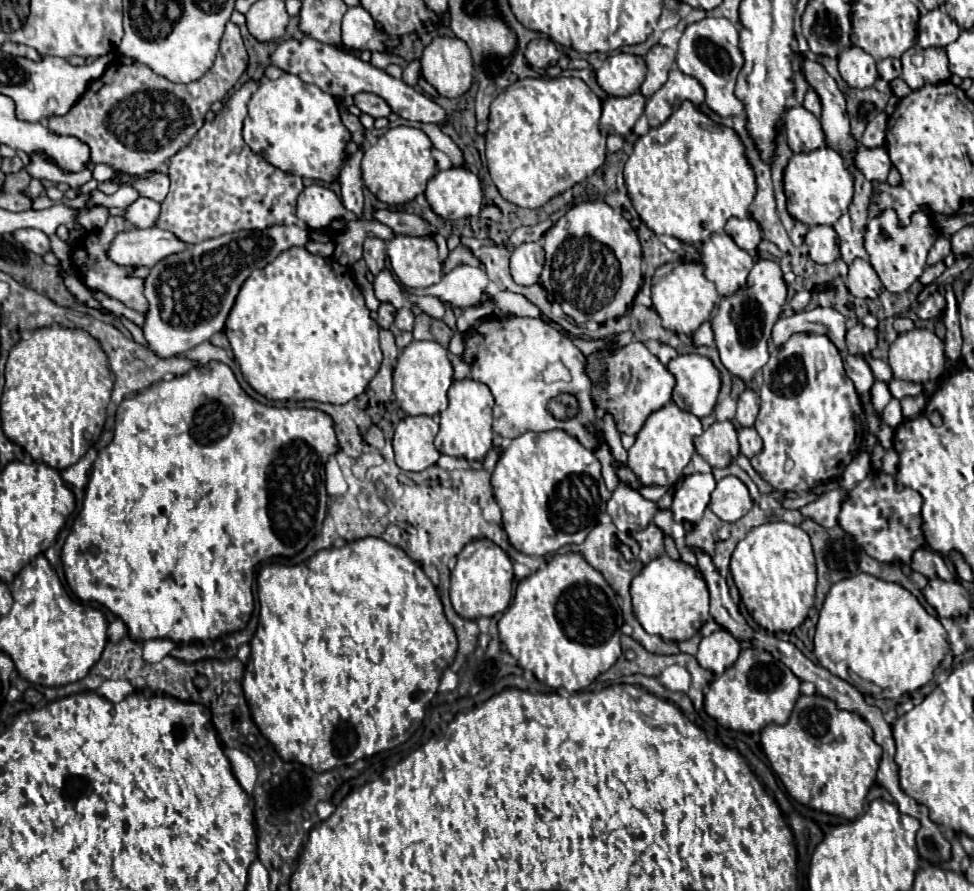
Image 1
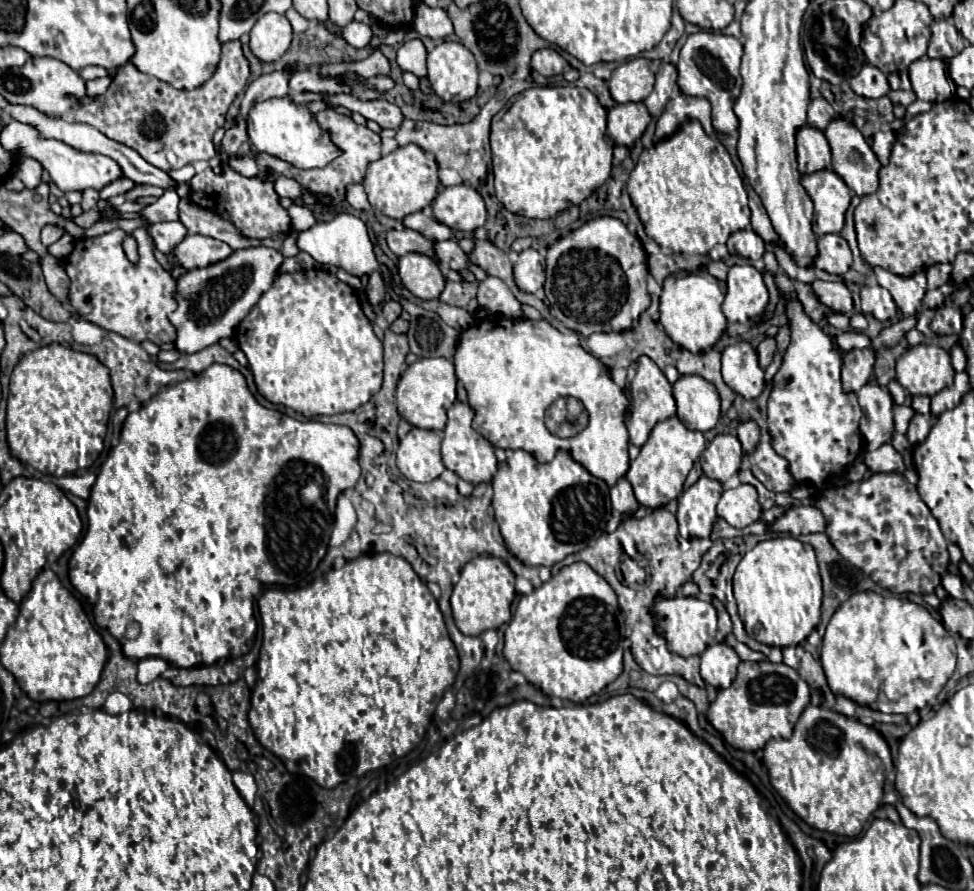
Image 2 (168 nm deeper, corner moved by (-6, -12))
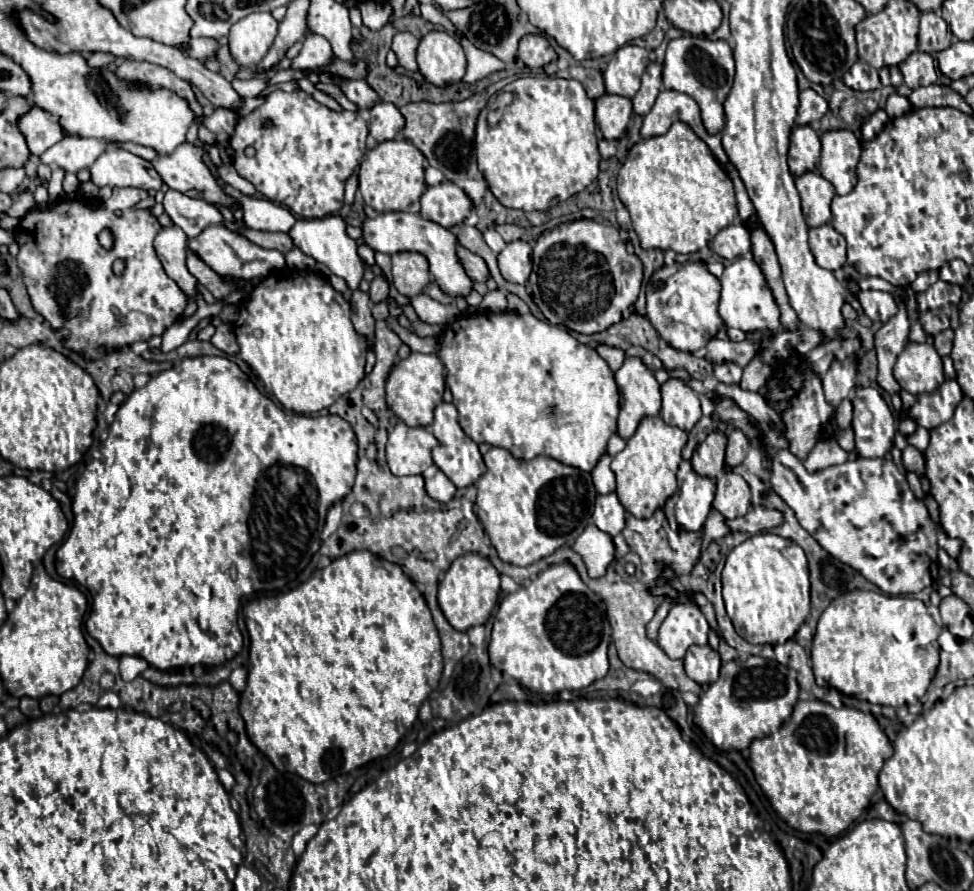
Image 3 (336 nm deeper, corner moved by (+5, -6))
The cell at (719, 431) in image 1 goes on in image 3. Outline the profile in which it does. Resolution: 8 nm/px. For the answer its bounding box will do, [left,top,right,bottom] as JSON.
[691,430,727,478]

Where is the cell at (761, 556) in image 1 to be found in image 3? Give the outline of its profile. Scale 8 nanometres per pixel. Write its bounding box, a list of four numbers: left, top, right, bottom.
[722,532,811,644]

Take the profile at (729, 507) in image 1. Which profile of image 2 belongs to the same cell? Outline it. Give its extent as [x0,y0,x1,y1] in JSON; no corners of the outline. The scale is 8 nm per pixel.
[718,484,762,528]

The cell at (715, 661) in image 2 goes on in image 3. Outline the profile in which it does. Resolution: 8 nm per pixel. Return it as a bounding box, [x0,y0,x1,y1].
[683,646,721,686]

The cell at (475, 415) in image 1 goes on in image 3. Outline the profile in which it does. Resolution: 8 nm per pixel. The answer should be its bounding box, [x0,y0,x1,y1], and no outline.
[431,402,487,486]

